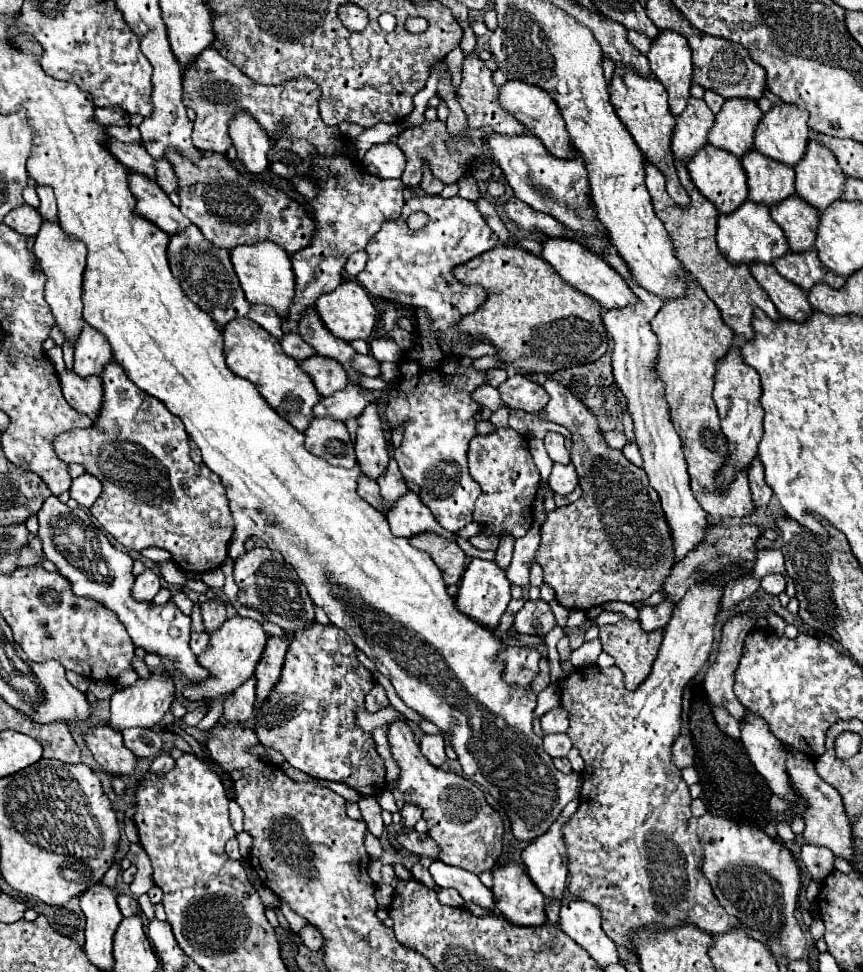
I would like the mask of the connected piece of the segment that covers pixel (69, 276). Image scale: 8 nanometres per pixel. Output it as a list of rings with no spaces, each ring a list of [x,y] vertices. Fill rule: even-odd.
[[[45,220],[41,224],[37,236],[35,236],[33,254],[37,260],[35,268],[47,276],[45,300],[51,308],[51,314],[55,316],[65,338],[75,342],[83,324],[85,324],[81,318],[81,312],[83,312],[83,302],[81,302],[83,290],[81,290],[81,286],[83,286],[83,270],[85,270],[85,262],[87,262],[87,248],[77,238],[69,238],[57,222]]]

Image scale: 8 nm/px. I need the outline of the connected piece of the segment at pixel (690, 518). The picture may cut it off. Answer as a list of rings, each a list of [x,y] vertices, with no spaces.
[[[611,242],[605,244],[603,252],[599,252],[605,262],[625,278],[627,286],[633,290],[633,294],[639,298],[637,302],[617,308],[617,310],[603,310],[601,318],[603,324],[613,338],[613,374],[617,388],[627,400],[627,410],[633,418],[633,432],[637,438],[637,446],[643,454],[643,470],[647,472],[649,484],[655,488],[655,492],[661,498],[661,508],[665,514],[665,520],[669,522],[669,532],[673,538],[673,552],[675,562],[685,558],[691,550],[697,548],[697,544],[705,538],[705,530],[709,526],[705,510],[701,510],[699,502],[693,498],[693,492],[689,488],[689,474],[687,474],[687,462],[683,458],[681,440],[671,424],[669,406],[665,402],[665,384],[657,378],[655,362],[657,362],[657,346],[659,340],[655,332],[651,330],[651,318],[659,312],[663,306],[663,298],[647,292],[641,288],[633,278],[627,262],[619,256],[615,246]]]

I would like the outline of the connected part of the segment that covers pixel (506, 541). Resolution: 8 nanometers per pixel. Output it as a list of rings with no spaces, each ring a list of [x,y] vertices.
[[[511,536],[501,538],[501,544],[499,544],[499,548],[497,548],[497,552],[495,552],[495,560],[493,560],[501,570],[507,570],[509,562],[511,562],[513,544],[515,544],[515,538],[511,538]]]

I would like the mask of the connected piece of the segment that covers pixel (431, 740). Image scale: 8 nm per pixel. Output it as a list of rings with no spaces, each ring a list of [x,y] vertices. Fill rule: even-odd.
[[[425,734],[419,740],[419,750],[433,766],[441,766],[445,762],[445,738],[441,734]]]

